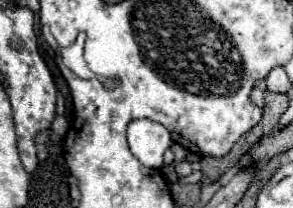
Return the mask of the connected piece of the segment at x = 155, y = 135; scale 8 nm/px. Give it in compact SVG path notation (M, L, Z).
M136 119L126 129L128 145L132 155L144 165L152 169L162 167L162 155L172 145L172 137L168 129L150 119Z

